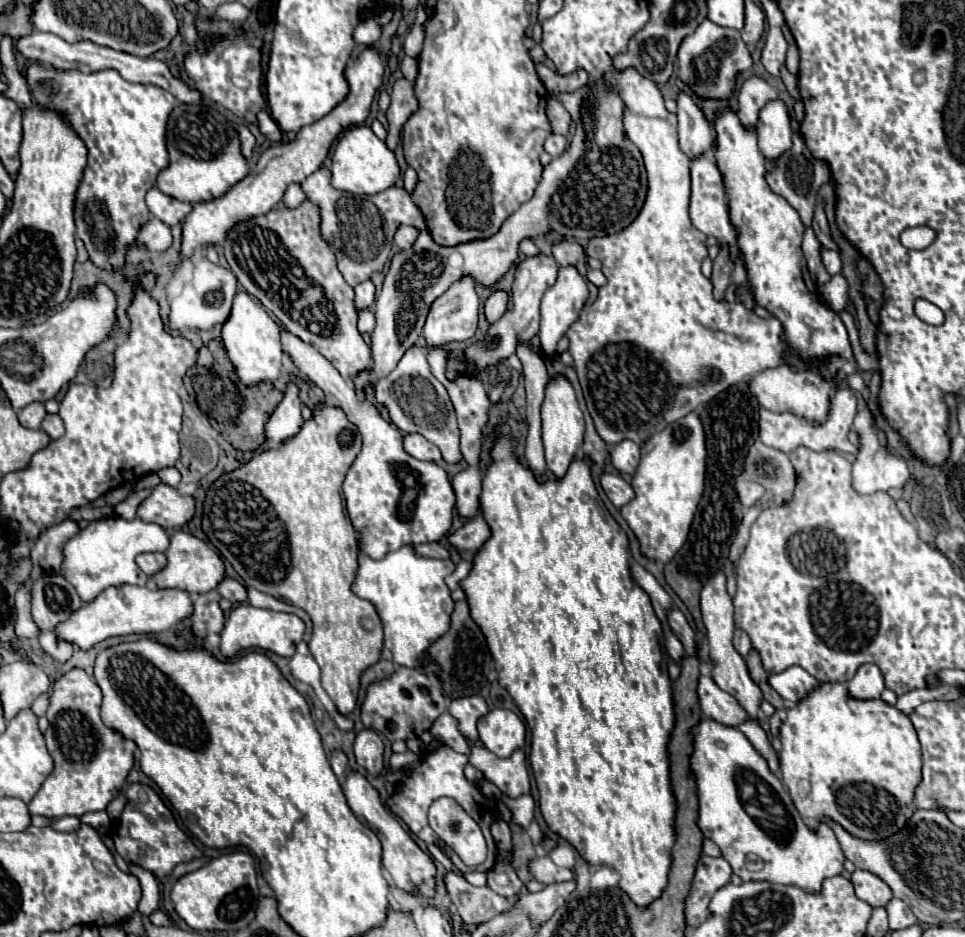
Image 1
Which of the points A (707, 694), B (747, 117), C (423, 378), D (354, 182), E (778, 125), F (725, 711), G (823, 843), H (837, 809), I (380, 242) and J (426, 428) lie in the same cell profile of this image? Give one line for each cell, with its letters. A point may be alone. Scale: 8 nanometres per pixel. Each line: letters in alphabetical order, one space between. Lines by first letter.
A F
B
C J
D
E
G
H
I

